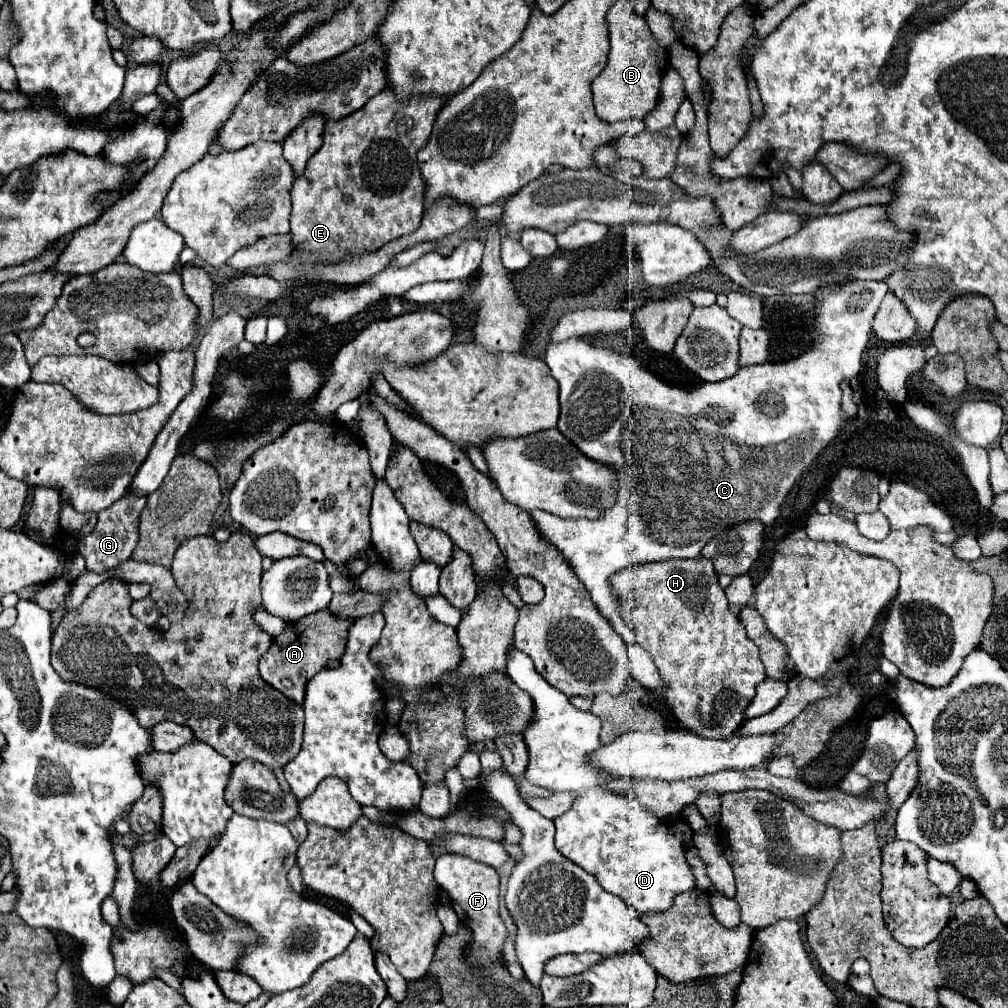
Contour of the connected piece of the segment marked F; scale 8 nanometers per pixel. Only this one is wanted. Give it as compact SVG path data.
M440 856L434 868L436 882L448 892L452 900L452 908L456 910L460 922L472 932L472 940L466 948L466 960L472 966L486 966L486 964L502 964L504 960L504 942L508 930L500 918L500 876L498 872L482 862L464 858L464 856Z

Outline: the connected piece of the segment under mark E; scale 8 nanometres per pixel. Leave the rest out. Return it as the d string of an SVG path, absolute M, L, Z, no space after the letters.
M384 88L380 94L370 98L356 114L350 114L348 118L342 118L338 122L328 122L326 124L322 148L308 160L308 166L306 166L302 178L298 178L294 182L294 186L292 186L292 214L290 214L292 230L290 232L294 236L294 244L298 244L298 250L296 250L298 258L302 258L302 260L316 260L316 258L338 260L338 258L342 258L346 254L346 250L350 250L350 252L372 252L372 250L378 250L380 246L384 246L386 242L390 242L394 238L400 238L404 234L412 234L420 226L422 212L424 212L426 184L424 184L424 178L420 174L416 154L418 154L418 150L422 150L428 144L434 120L438 116L440 108L446 102L448 102L448 98L432 98L432 94L420 96L420 98L404 98L404 102L396 102L396 94L392 94L392 90L388 90L388 88Z

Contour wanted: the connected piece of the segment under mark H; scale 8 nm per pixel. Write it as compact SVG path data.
M696 558L696 560L668 560L668 562L652 562L652 564L642 564L642 566L632 566L616 576L612 576L612 588L614 594L618 594L624 600L624 618L628 624L632 624L636 636L638 636L638 644L650 652L650 656L654 658L658 672L662 676L662 680L666 682L668 690L664 694L666 704L670 706L674 718L688 730L692 730L694 734L706 736L706 738L728 738L732 736L732 732L742 724L744 720L744 710L748 706L748 702L752 702L754 698L754 690L756 686L766 678L764 672L764 664L760 662L760 652L758 646L748 638L748 634L744 634L744 626L740 626L740 618L736 614L730 612L728 608L728 600L724 590L718 584L718 574L712 566L712 562L708 562L708 558Z

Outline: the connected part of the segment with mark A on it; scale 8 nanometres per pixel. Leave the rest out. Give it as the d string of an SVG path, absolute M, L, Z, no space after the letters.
M326 608L318 610L316 614L298 618L296 622L288 622L288 630L284 630L280 638L272 638L272 646L260 658L260 676L284 696L292 698L296 704L304 704L306 682L322 668L328 668L330 660L340 660L344 656L352 622L352 618L344 620L336 618L336 614L328 614Z

